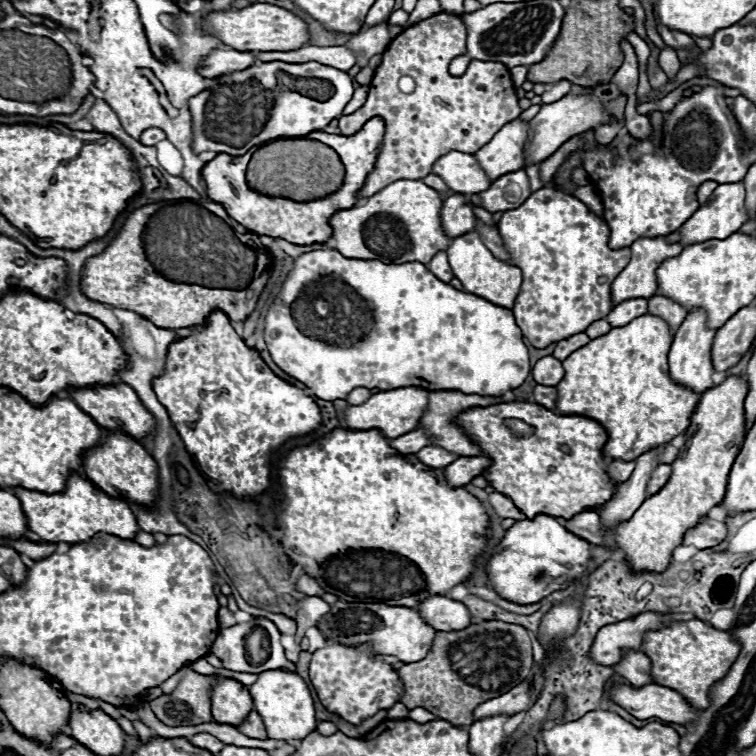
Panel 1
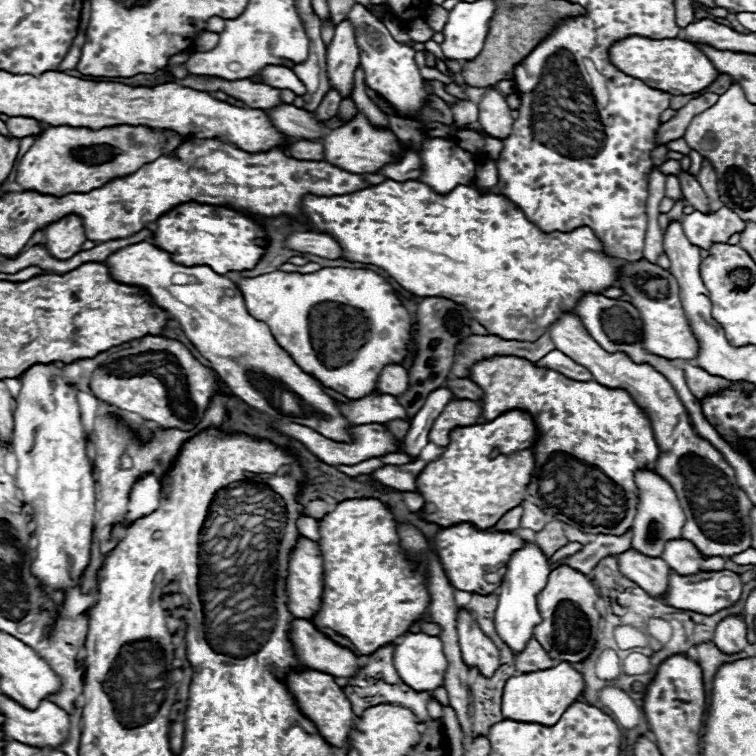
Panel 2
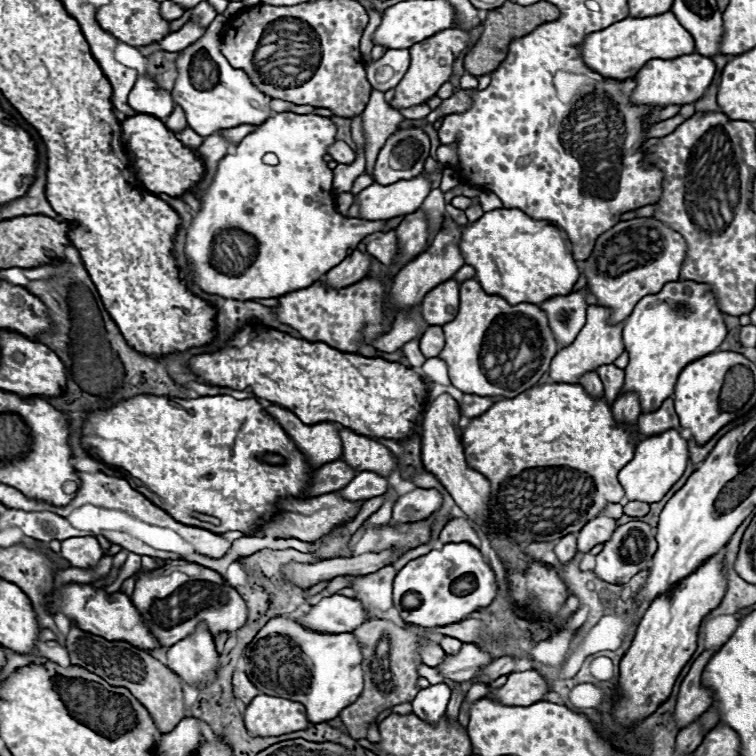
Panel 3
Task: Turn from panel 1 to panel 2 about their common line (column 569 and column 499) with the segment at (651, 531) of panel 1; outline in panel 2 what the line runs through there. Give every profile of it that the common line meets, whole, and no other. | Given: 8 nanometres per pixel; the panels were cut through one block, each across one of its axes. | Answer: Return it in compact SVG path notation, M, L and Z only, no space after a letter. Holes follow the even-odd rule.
M516 506L516 508L512 508L510 512L506 512L496 524L494 524L494 528L496 530L516 530L516 528L520 528L520 518L522 518L522 506Z

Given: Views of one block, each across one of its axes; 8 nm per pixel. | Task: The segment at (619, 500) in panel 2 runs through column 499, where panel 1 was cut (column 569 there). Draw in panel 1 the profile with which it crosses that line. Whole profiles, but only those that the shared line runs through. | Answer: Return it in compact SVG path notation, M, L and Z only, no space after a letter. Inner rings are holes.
M644 314L626 326L590 340L564 362L564 378L558 388L556 408L566 416L584 416L600 422L608 432L604 456L608 460L636 460L656 444L682 434L700 402L700 392L676 384L668 376L670 326L654 314Z

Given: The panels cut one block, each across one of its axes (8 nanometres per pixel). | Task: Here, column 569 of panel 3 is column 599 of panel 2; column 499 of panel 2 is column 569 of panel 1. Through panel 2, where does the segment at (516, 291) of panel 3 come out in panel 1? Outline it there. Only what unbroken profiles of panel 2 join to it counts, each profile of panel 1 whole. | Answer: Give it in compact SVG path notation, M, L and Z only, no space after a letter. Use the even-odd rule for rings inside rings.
M544 186L518 208L506 210L498 222L498 232L510 252L514 266L524 274L524 284L514 302L514 318L522 328L522 334L536 348L546 348L552 342L584 332L594 320L606 318L612 310L612 280L626 268L630 260L630 248L608 248L608 224L596 216L584 202L572 194L564 194L552 186Z

